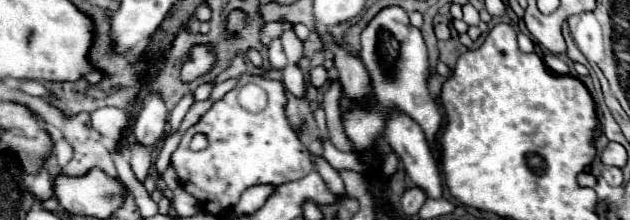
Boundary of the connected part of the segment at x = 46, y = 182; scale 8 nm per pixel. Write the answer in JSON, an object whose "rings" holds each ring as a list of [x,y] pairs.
{"rings":[[[41,170],[33,180],[31,180],[31,192],[35,194],[35,198],[39,202],[45,202],[53,196],[53,190],[51,190],[51,178],[45,170]]]}

